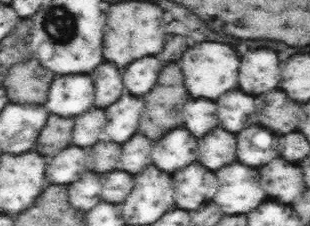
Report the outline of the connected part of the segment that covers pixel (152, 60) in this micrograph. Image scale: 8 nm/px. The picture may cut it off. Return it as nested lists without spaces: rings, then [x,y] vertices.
[[[143,57],[127,65],[123,71],[123,83],[133,95],[141,95],[153,89],[157,75],[161,71],[161,61],[157,57]]]

